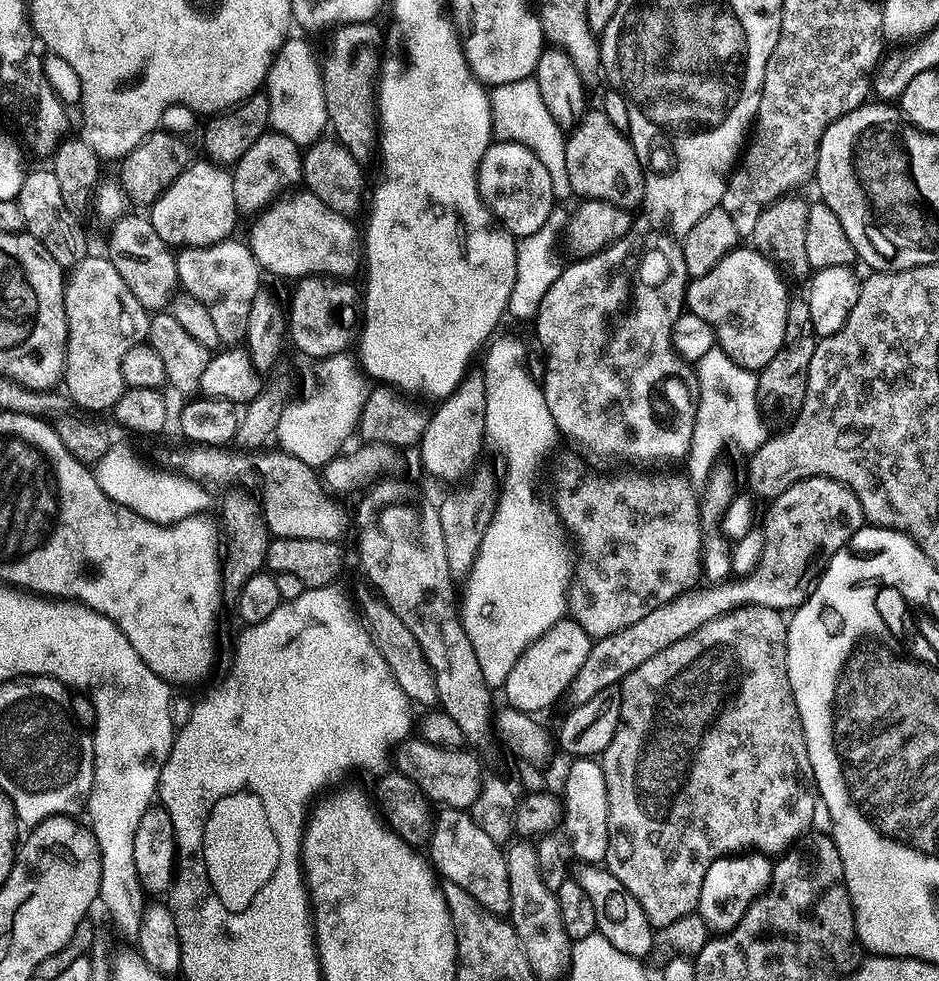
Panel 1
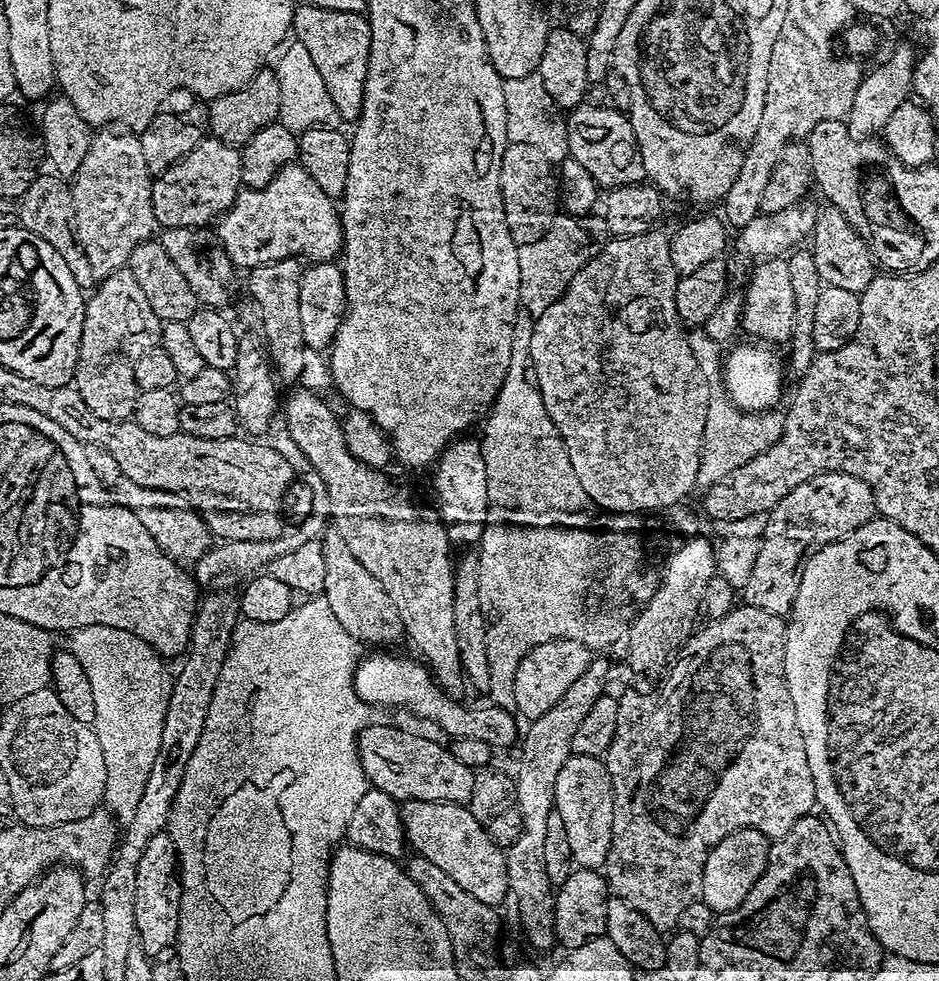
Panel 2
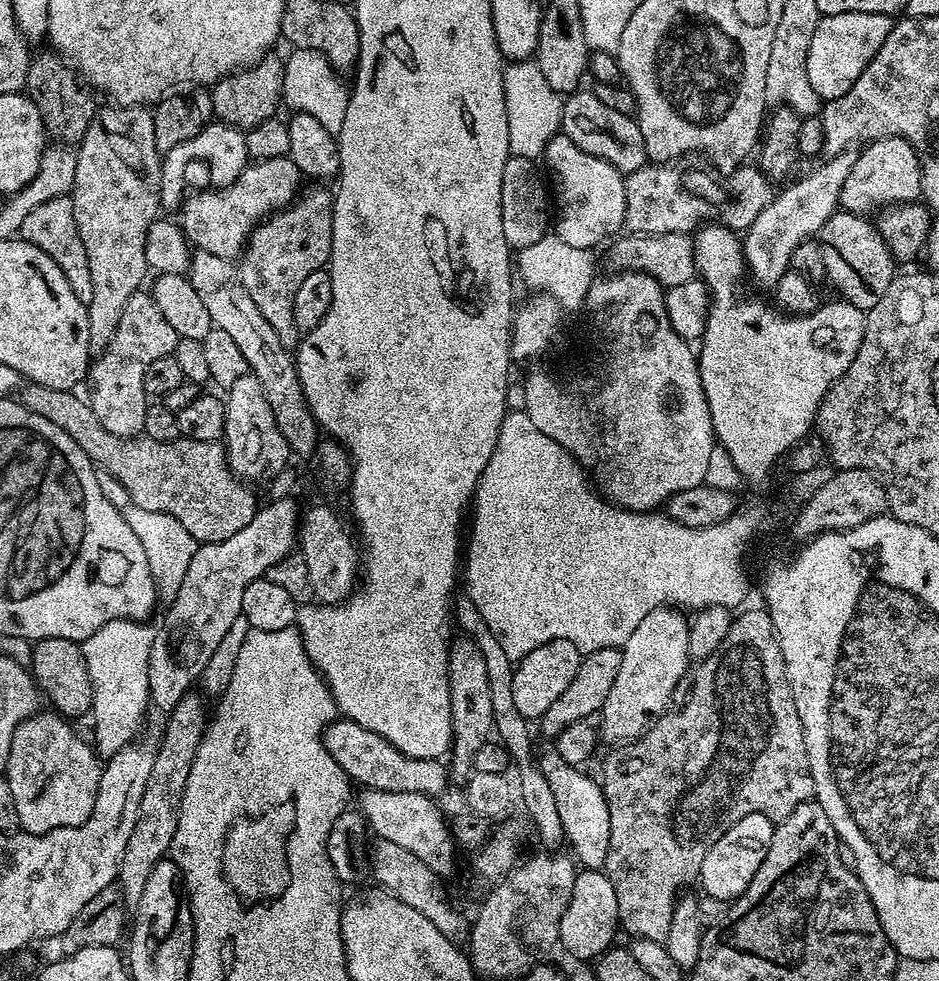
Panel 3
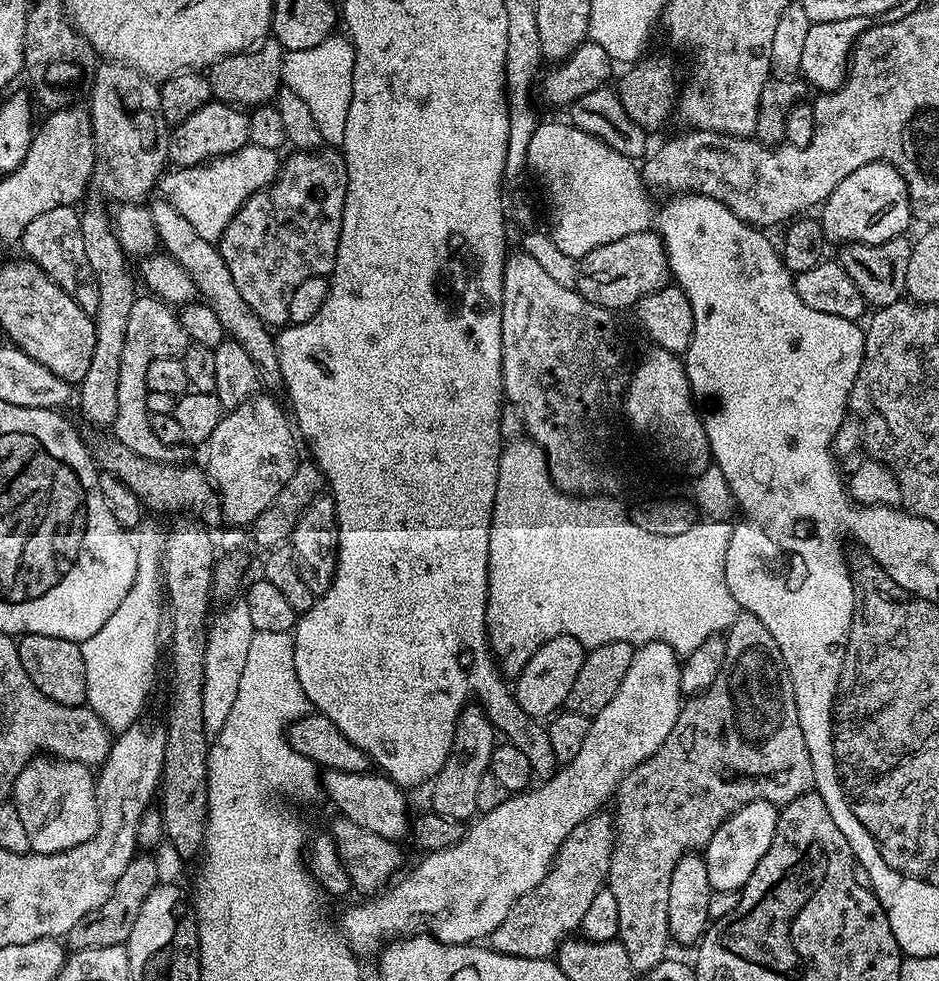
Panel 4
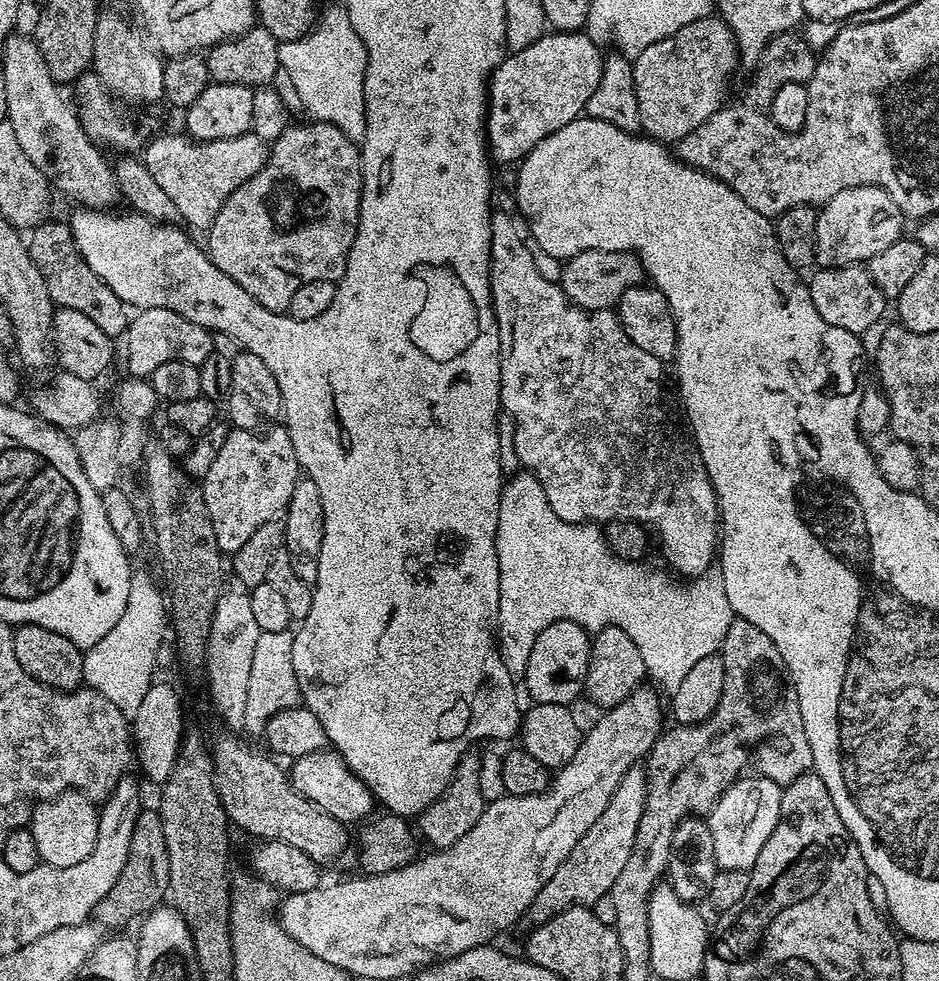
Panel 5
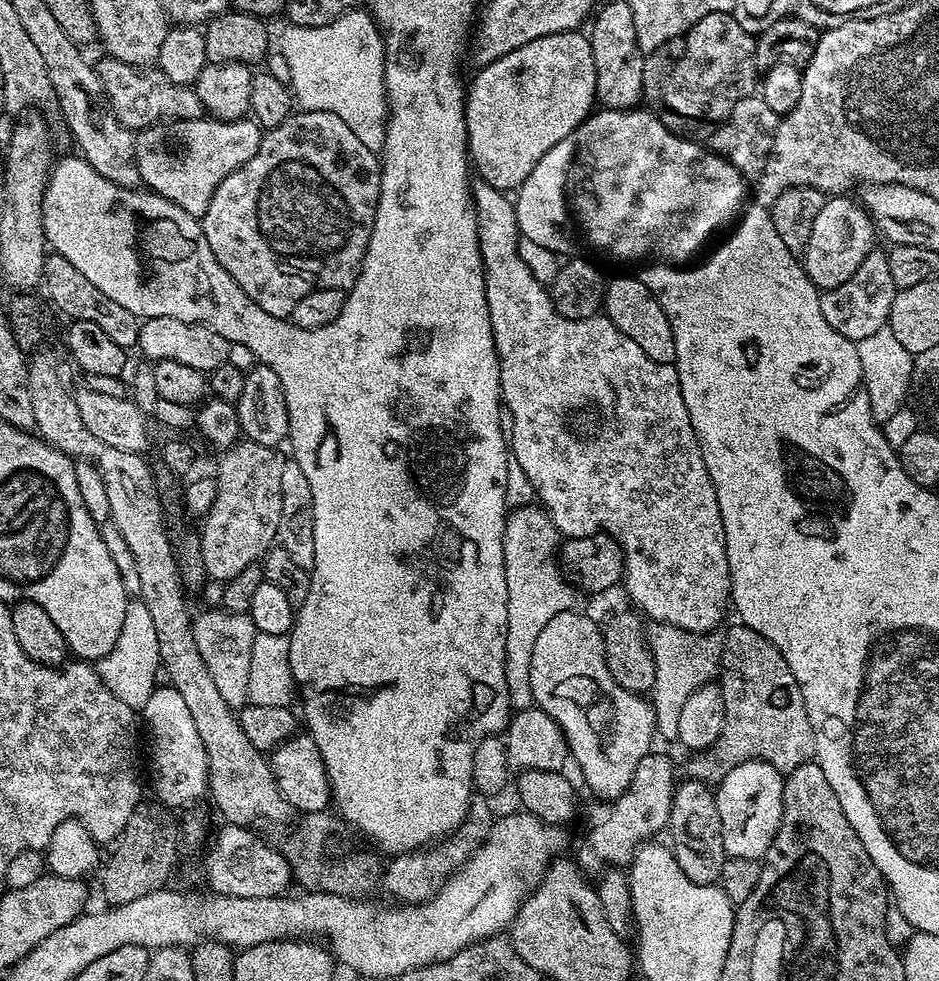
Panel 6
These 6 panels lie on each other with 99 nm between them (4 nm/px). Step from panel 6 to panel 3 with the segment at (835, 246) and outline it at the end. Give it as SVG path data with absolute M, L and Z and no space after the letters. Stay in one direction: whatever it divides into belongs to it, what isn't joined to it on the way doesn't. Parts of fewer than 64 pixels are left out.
M884 136L859 149L857 162L841 188L839 207L846 212L868 214L871 208L880 210L889 204L907 204L919 196L920 159L916 151L900 136Z

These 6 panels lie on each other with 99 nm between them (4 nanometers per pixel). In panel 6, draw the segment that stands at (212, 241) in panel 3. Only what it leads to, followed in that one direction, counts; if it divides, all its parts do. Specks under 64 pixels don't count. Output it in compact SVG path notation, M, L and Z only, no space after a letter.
M201 118L153 124L135 137L138 174L145 189L156 192L171 204L182 206L186 214L200 218L220 183L258 154L263 137L260 125L252 118Z

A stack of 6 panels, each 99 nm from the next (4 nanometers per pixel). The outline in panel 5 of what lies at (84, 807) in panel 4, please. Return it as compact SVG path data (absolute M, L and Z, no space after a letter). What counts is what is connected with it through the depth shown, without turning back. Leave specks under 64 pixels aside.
M69 790L53 800L41 800L33 807L30 829L43 863L55 868L78 866L96 848L100 817L98 808L80 790Z

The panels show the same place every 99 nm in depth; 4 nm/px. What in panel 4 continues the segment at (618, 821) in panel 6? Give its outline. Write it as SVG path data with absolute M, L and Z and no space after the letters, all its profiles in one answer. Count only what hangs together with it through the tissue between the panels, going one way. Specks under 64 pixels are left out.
M601 810L588 820L583 820L563 842L555 860L549 868L546 878L534 886L502 918L502 922L492 932L490 937L490 947L494 952L501 952L507 956L517 956L518 958L542 958L549 959L555 953L560 943L569 934L575 933L580 927L582 918L586 916L586 910L590 908L590 902L602 891L608 879L608 867L612 857L612 847L616 841L616 826L611 815L607 816L607 811Z

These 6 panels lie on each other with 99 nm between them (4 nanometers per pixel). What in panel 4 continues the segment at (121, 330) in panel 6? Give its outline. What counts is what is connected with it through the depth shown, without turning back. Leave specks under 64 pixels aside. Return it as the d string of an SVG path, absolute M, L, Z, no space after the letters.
M66 206L46 210L46 214L34 218L34 222L26 226L18 244L24 247L23 255L33 260L55 284L62 286L84 312L94 314L98 310L98 282L96 272L90 270L90 258L86 258L86 242L80 229L81 213L76 211L75 207Z

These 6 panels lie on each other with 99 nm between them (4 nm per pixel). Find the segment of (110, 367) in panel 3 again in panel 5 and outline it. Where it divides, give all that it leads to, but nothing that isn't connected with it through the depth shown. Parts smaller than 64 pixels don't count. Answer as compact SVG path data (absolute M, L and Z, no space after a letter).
M145 308L137 311L129 319L128 331L122 340L124 356L128 359L127 375L132 378L150 378L154 374L154 370L158 370L158 366L162 366L162 362L174 362L175 360L199 366L207 356L213 355L212 335L213 333L209 332L207 328L198 326L198 322L190 322L190 318L182 318L182 314L174 314L174 310Z

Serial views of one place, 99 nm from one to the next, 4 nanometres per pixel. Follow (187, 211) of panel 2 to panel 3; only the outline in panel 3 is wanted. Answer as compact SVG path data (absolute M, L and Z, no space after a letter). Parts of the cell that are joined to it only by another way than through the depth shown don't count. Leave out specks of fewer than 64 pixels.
M219 122L206 125L198 134L194 134L194 138L186 138L186 142L174 146L174 150L163 153L160 166L161 209L179 209L190 190L219 190L226 187L234 182L234 178L238 178L238 174L242 174L249 163L246 138L241 129Z

